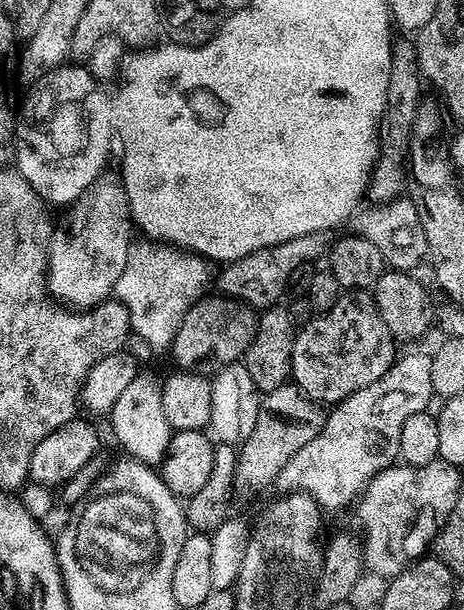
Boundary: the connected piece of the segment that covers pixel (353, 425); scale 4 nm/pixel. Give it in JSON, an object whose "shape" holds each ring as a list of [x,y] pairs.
{"shape":[[[426,352],[424,354],[406,354],[403,358],[401,355],[390,365],[388,372],[384,372],[384,376],[380,376],[380,380],[376,380],[376,384],[368,384],[368,388],[360,388],[360,392],[337,403],[331,409],[334,411],[326,414],[326,423],[324,428],[320,428],[316,440],[312,440],[304,448],[300,448],[300,452],[296,452],[296,456],[292,456],[292,460],[288,460],[288,464],[284,464],[284,468],[278,473],[276,486],[279,486],[282,489],[279,491],[282,492],[294,491],[311,494],[323,511],[344,509],[350,501],[353,503],[365,491],[367,484],[381,470],[395,465],[400,444],[400,428],[404,428],[404,420],[408,420],[408,416],[416,416],[416,412],[427,409],[431,405],[430,398],[434,397],[430,354]]]}

